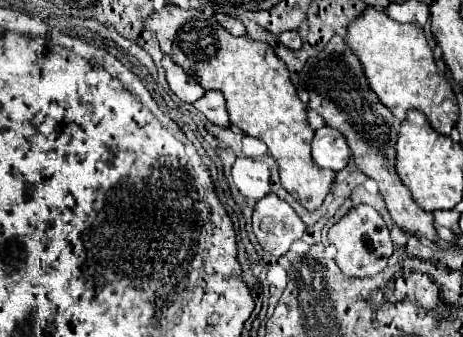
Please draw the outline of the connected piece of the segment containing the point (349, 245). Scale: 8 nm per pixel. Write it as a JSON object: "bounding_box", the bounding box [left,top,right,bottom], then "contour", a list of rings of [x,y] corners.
{"bounding_box":[328,204,392,278],"contour":[[[366,204],[352,208],[344,218],[340,218],[328,230],[328,242],[338,250],[334,258],[338,268],[350,278],[366,278],[382,272],[388,264],[388,258],[392,256],[392,240],[388,226],[384,224],[382,216]]]}

